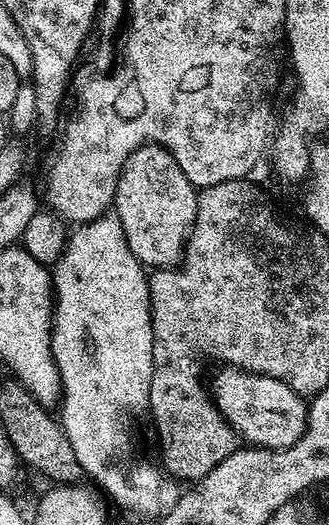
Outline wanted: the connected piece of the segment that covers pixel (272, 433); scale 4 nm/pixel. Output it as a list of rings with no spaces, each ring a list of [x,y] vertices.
[[[232,367],[218,368],[218,373],[211,381],[211,396],[225,422],[233,428],[234,433],[242,442],[266,451],[289,449],[303,435],[307,420],[307,401],[302,394],[295,392],[287,383],[279,379],[271,379],[267,375],[247,373],[244,369]]]

